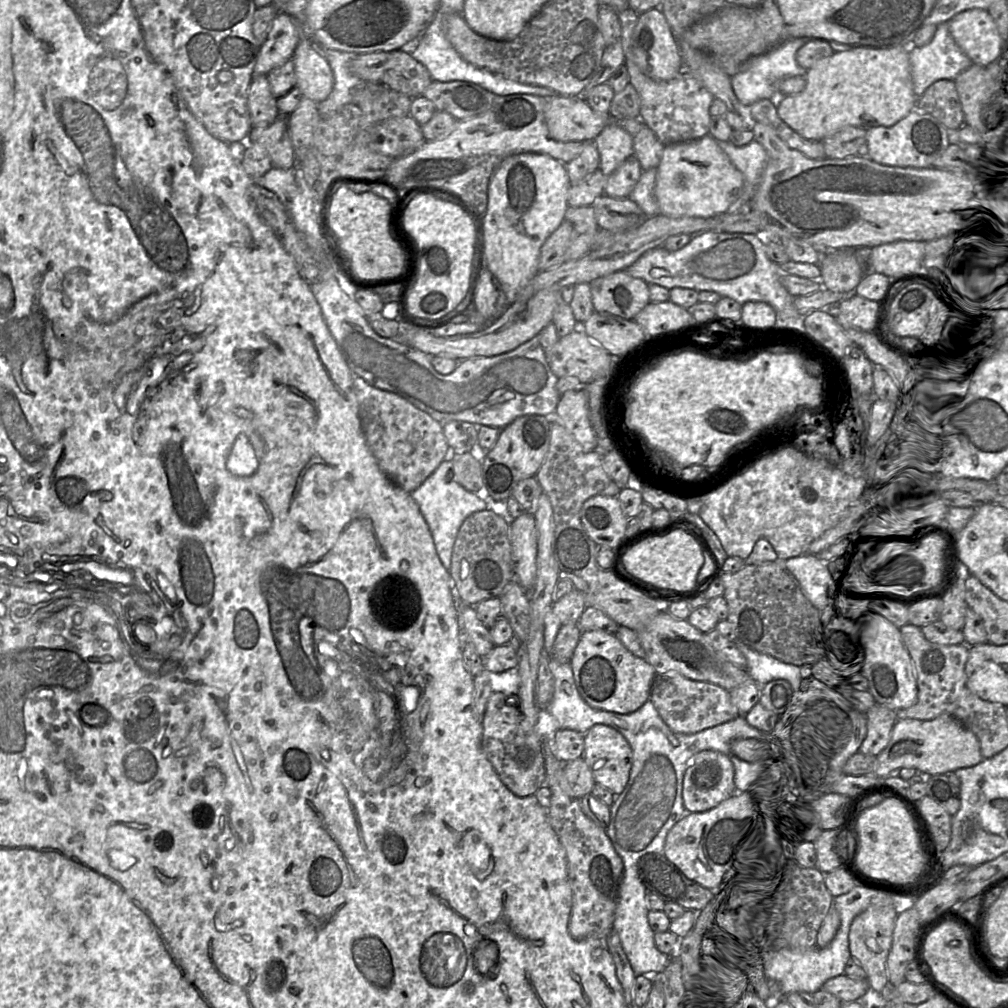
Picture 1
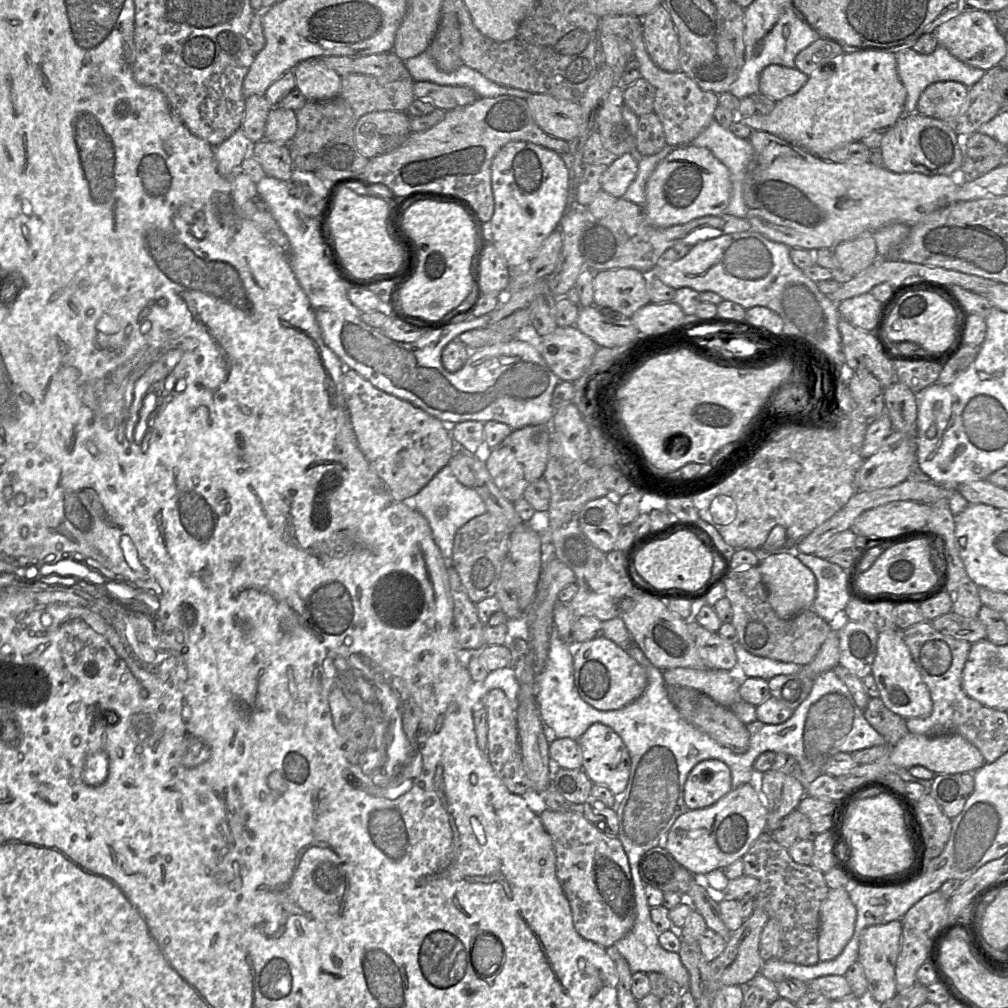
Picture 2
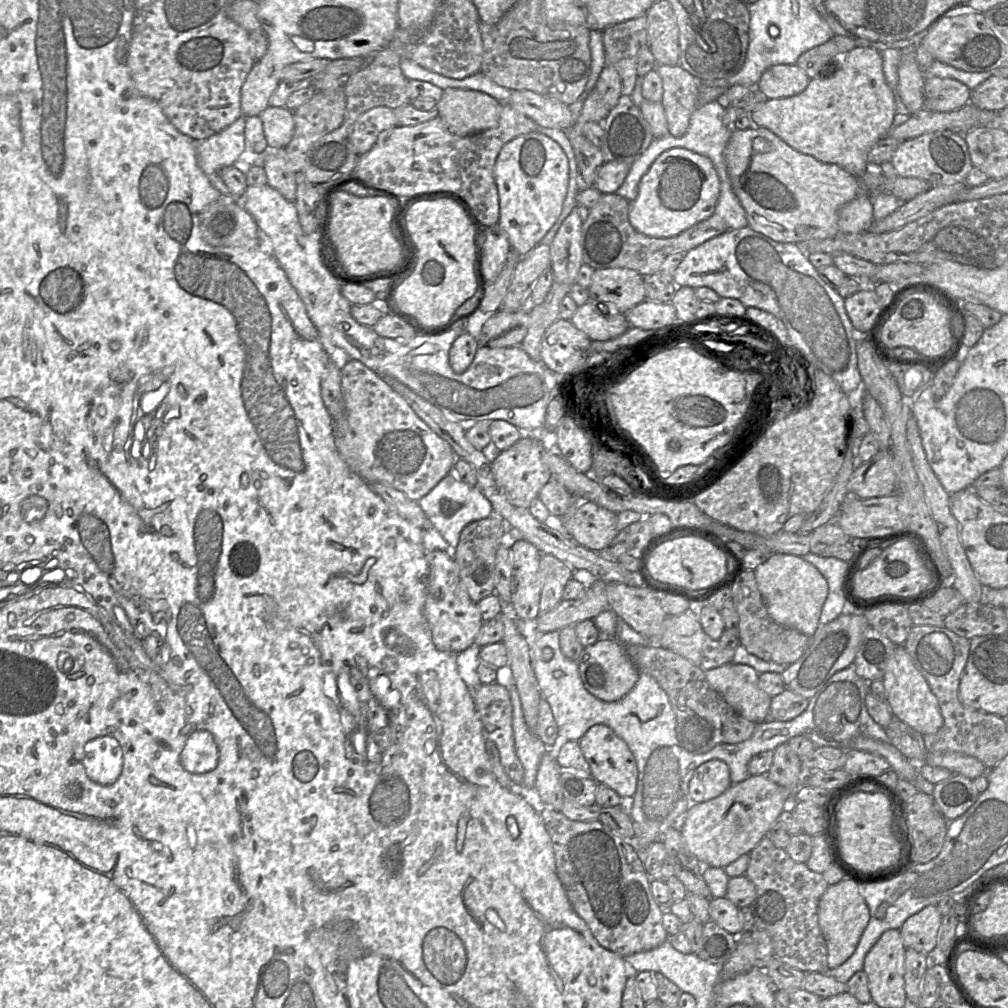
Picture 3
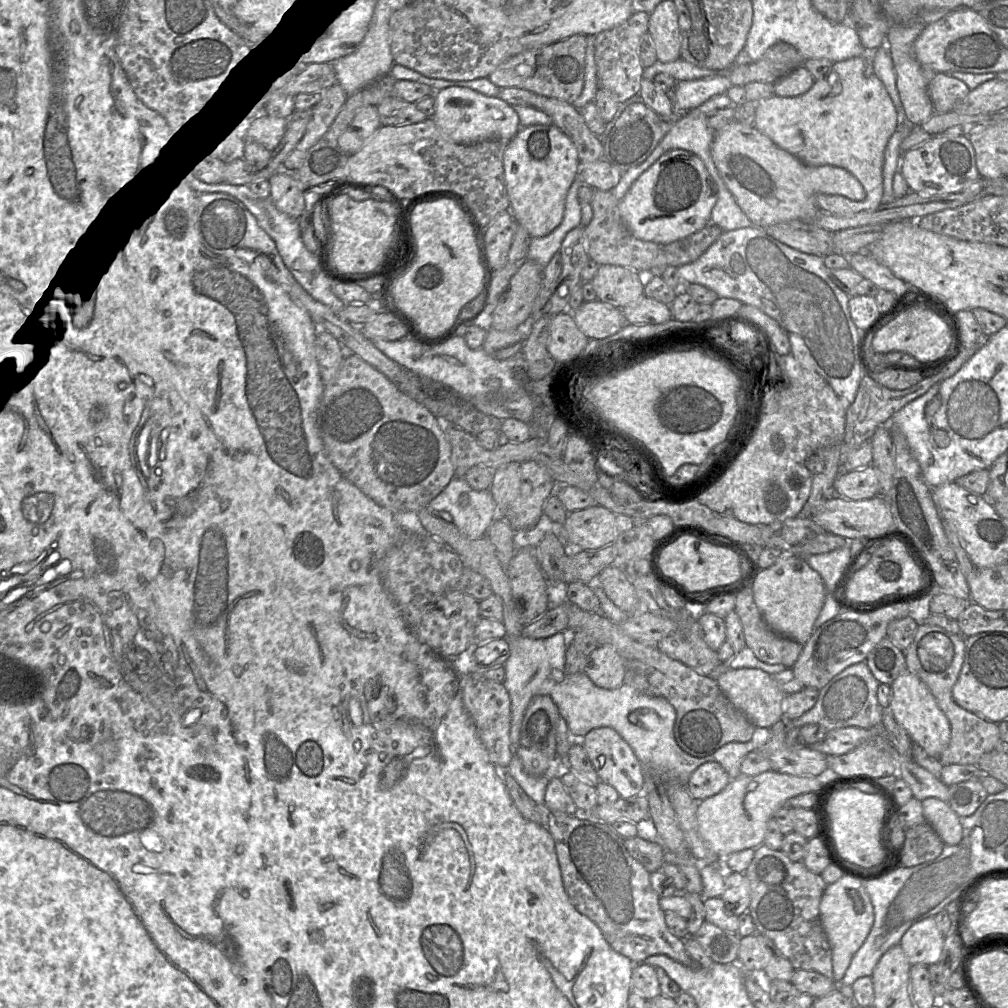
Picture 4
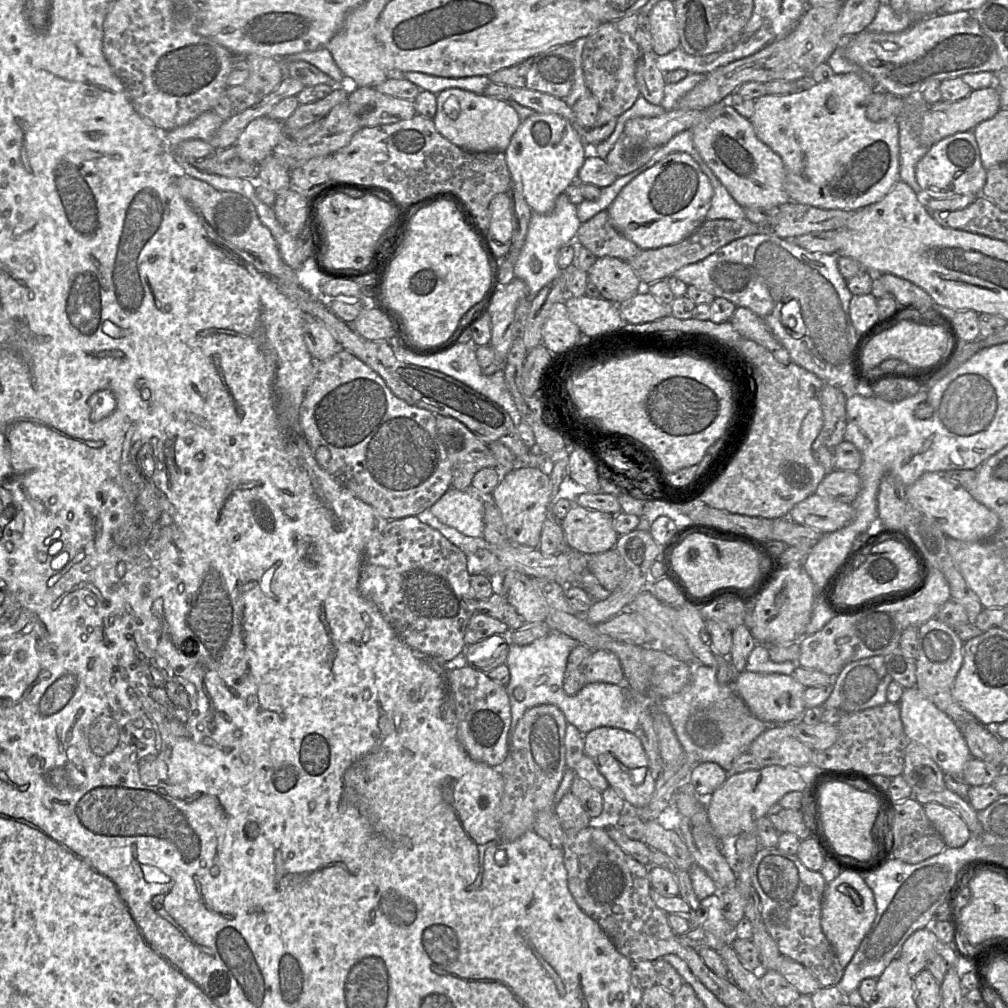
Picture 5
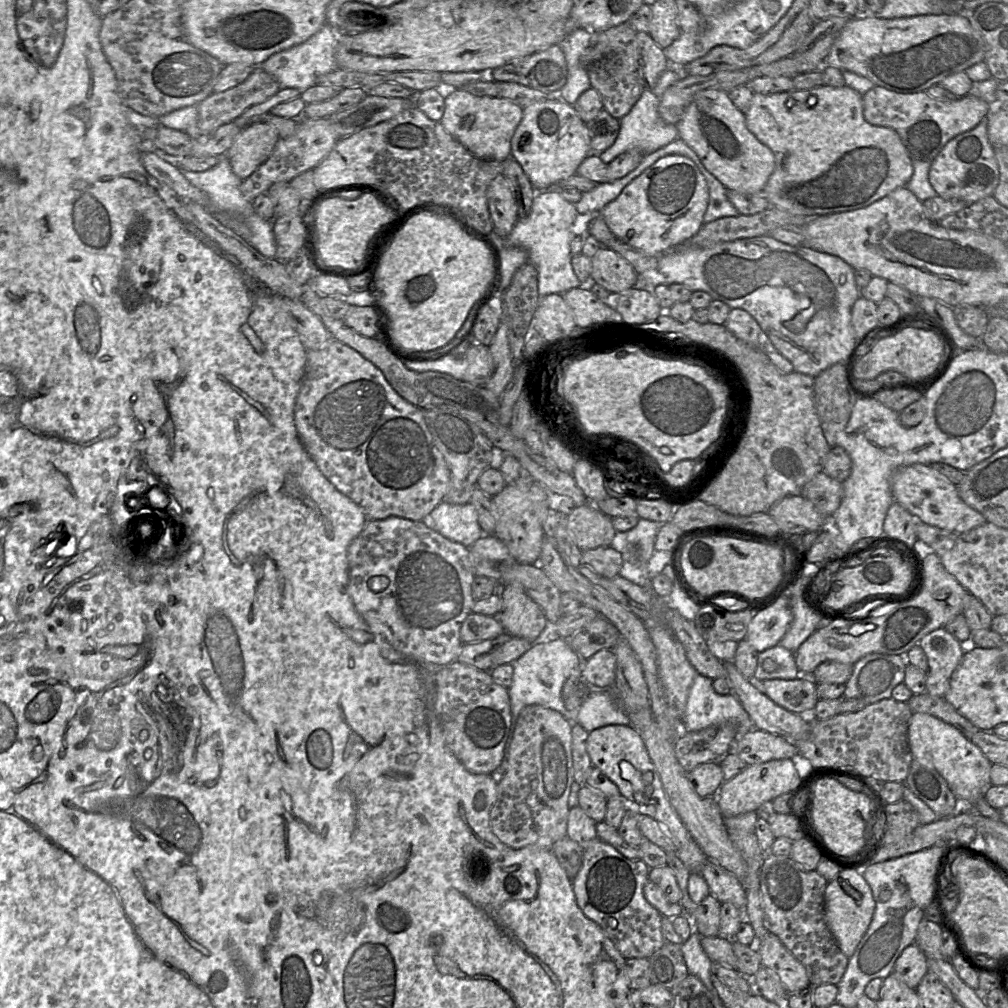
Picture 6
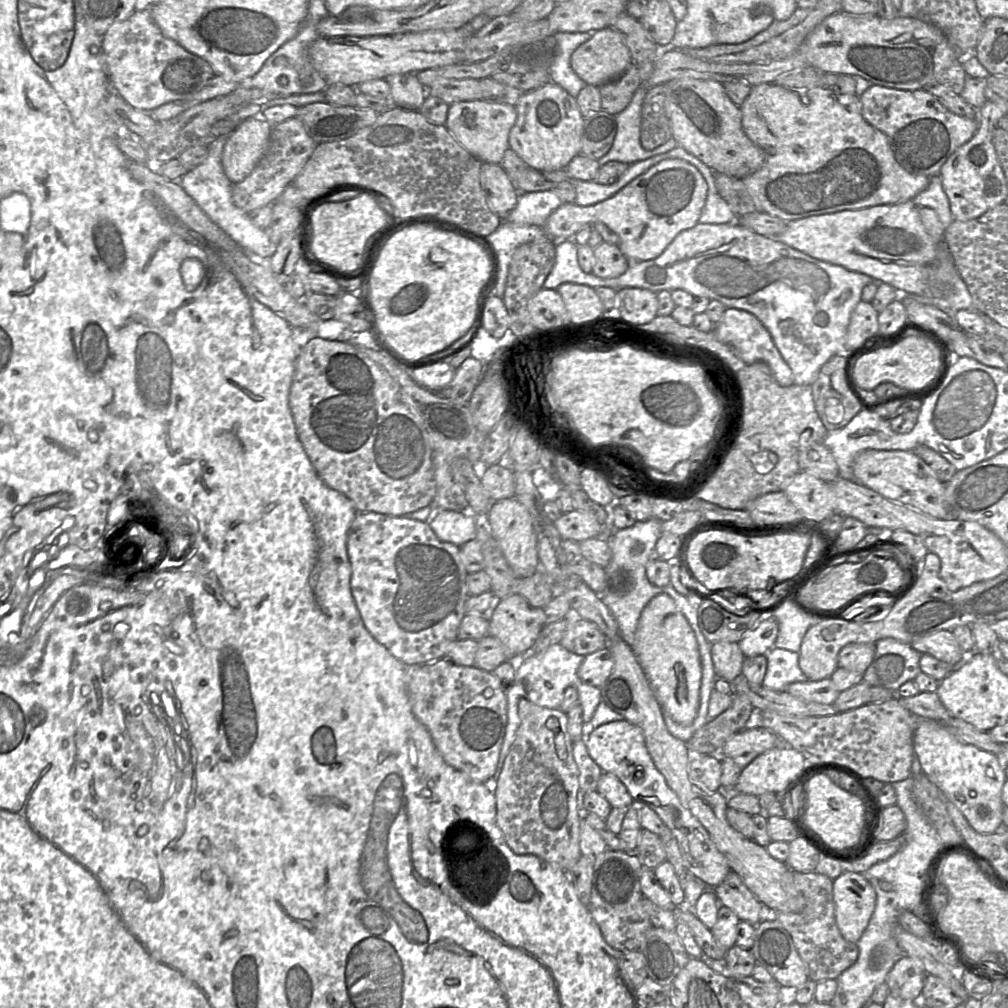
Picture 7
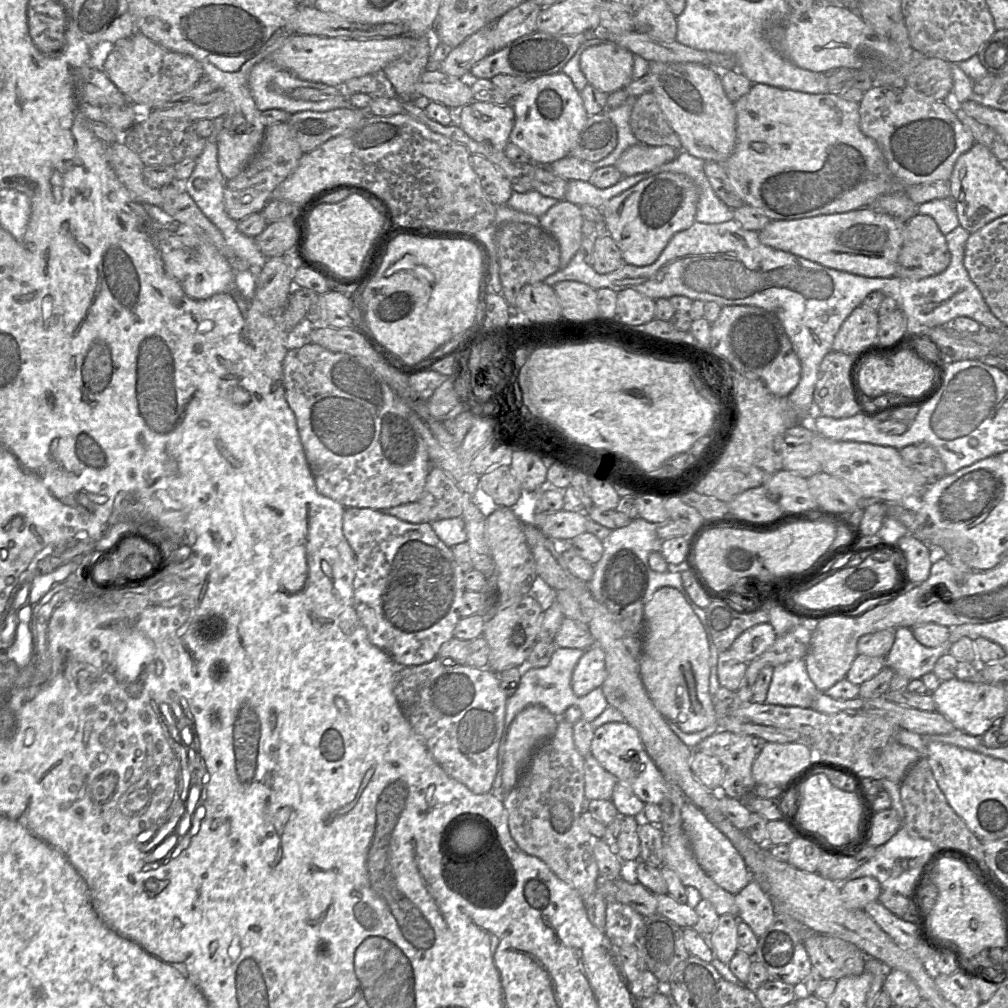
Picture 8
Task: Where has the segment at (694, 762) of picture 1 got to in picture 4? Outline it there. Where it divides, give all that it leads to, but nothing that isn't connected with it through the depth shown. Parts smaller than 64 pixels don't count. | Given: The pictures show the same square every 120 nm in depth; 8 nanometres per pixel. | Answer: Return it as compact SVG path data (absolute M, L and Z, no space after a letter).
M706 762L691 774L687 787L694 799L702 801L721 792L730 780L720 763Z

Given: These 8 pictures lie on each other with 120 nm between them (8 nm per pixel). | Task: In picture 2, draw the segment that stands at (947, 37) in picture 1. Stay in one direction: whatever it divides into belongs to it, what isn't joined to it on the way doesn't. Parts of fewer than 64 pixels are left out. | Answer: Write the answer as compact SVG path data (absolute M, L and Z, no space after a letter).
M938 45L931 54L920 54L913 48L910 48L895 53L895 56L897 60L898 75L907 92L904 114L910 114L917 111L919 97L924 89L930 84L939 81L956 81L962 83L967 88L970 88L986 73L983 69L972 67L960 61L941 45Z

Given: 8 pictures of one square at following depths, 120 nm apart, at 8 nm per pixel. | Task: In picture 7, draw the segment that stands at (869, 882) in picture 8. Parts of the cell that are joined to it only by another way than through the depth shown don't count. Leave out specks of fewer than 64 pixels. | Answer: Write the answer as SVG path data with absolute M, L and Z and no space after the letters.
M844 871L833 880L833 899L841 935L857 944L874 911L875 890L860 873Z

